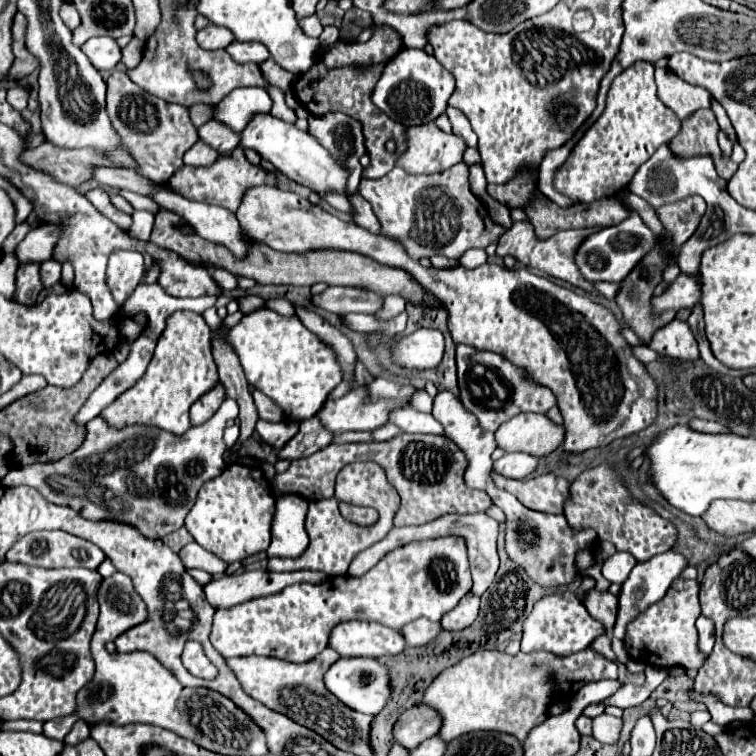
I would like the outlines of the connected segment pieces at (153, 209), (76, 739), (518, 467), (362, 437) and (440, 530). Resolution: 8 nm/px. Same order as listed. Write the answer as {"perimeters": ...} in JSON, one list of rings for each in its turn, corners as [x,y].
{"perimeters":[[[[121,190],[119,194],[120,196],[123,196],[123,198],[125,198],[135,209],[148,210],[153,215],[156,215],[159,210],[159,206],[147,197],[136,195],[128,190]]],[[[79,720],[73,725],[72,730],[65,737],[64,743],[67,745],[77,745],[89,736],[90,729],[88,724]]],[[[505,454],[503,458],[499,458],[497,462],[493,462],[493,472],[505,476],[505,478],[525,478],[529,476],[535,468],[537,468],[539,458],[531,456],[531,454]]],[[[344,432],[334,436],[334,442],[338,444],[351,442],[370,442],[371,440],[371,432]]],[[[467,514],[467,516],[441,516],[433,522],[427,522],[427,524],[421,524],[421,526],[405,526],[405,527],[393,527],[389,530],[389,534],[375,542],[373,546],[365,548],[363,552],[359,552],[351,566],[349,566],[349,576],[363,576],[369,568],[373,568],[387,552],[399,548],[399,546],[405,546],[413,540],[423,540],[423,538],[435,538],[435,536],[447,536],[447,534],[457,534],[457,536],[463,536],[467,540],[467,546],[469,546],[469,562],[471,562],[471,574],[473,574],[473,594],[475,596],[481,596],[489,584],[493,582],[495,574],[497,574],[497,568],[499,568],[499,556],[497,556],[497,522],[493,518],[489,518],[487,514]]]]}

